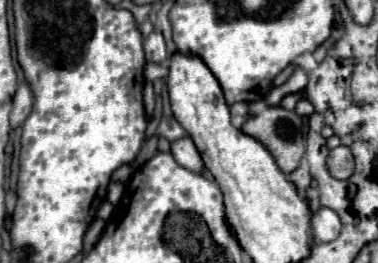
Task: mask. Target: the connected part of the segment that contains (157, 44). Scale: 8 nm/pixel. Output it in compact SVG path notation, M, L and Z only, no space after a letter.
M154 32L144 40L144 52L146 52L146 60L152 64L164 64L166 62L168 58L167 47L160 32Z

